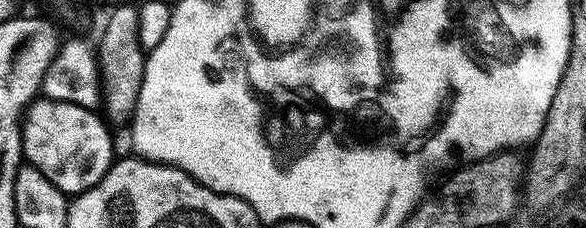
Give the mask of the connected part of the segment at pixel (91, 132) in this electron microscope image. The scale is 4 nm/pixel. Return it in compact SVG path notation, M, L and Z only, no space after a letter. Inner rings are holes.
M39 96L27 106L21 118L23 158L68 196L82 194L95 186L113 165L111 138L103 127L104 119L95 113L94 109L72 102L55 102ZM94 162L95 174L87 174Z

